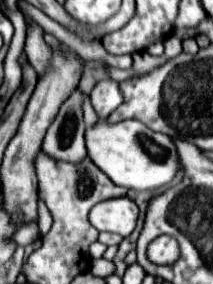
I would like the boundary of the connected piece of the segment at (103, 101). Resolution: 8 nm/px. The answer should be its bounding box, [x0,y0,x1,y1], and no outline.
[90,79,122,119]

